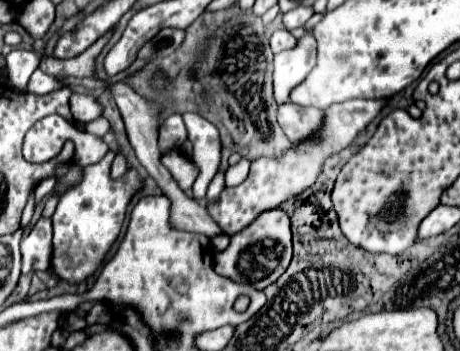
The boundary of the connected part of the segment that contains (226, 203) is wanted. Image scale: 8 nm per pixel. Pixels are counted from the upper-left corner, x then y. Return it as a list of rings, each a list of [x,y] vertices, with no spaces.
[[[351,99],[345,103],[331,105],[329,109],[325,109],[325,125],[319,137],[301,143],[295,151],[285,153],[285,157],[281,159],[269,157],[269,159],[253,161],[249,177],[243,181],[243,185],[225,189],[221,193],[221,201],[217,205],[207,207],[211,217],[217,221],[217,225],[221,225],[221,229],[225,229],[227,235],[235,235],[241,229],[245,229],[263,209],[279,207],[285,199],[299,195],[301,191],[305,191],[315,183],[317,175],[321,173],[321,165],[325,157],[345,149],[355,139],[355,135],[363,131],[379,115],[379,111],[385,105],[387,99]]]

